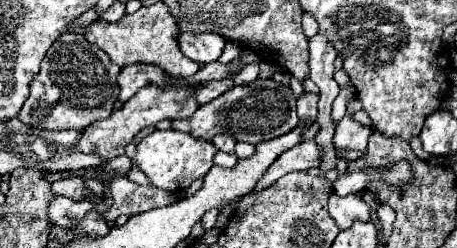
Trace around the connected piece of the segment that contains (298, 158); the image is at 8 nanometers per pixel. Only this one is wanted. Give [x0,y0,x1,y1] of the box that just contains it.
[254,139,321,192]

